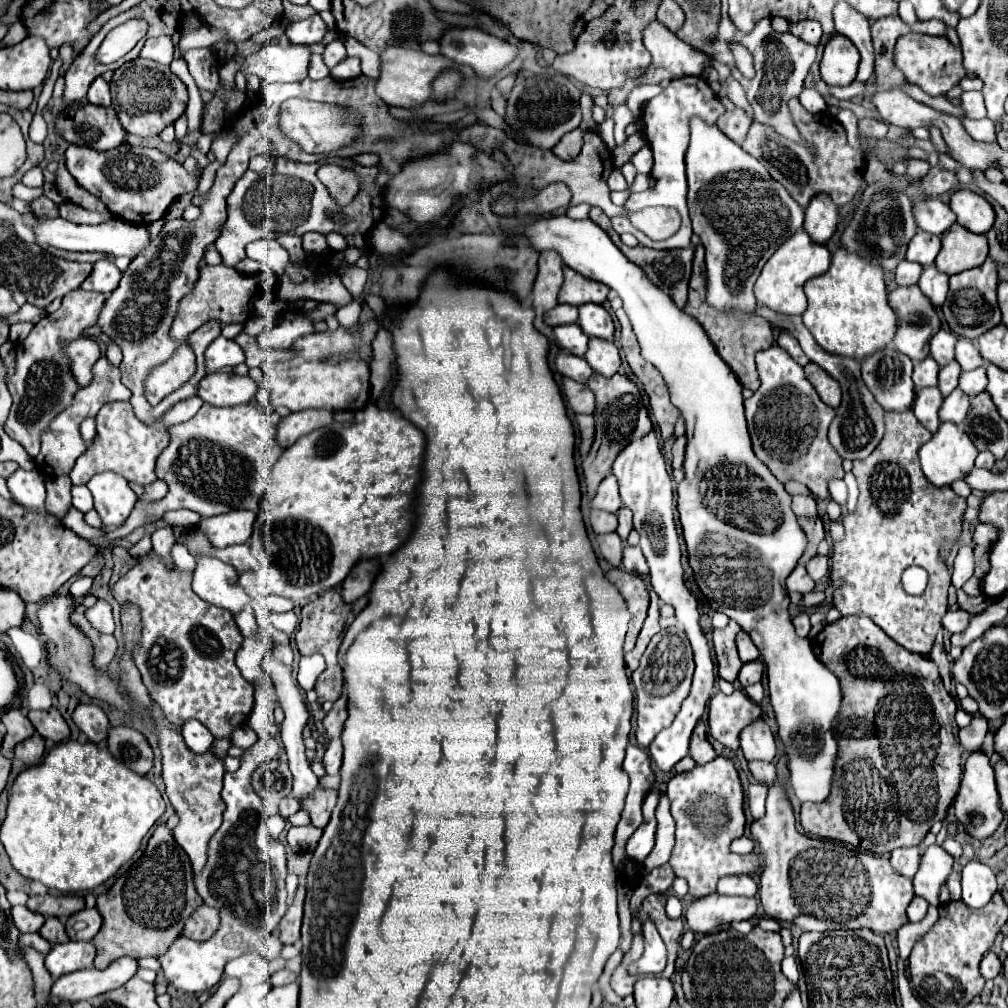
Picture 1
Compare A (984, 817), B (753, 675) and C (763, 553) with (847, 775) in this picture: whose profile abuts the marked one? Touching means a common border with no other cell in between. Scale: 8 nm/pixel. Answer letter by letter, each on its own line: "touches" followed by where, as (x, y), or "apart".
A: touches (960, 781)
B: apart
C: touches (831, 731)

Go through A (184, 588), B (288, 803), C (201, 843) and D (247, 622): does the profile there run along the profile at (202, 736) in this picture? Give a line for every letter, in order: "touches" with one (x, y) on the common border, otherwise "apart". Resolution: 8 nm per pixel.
A: touches (201, 723)
B: apart
C: touches (189, 747)
D: apart

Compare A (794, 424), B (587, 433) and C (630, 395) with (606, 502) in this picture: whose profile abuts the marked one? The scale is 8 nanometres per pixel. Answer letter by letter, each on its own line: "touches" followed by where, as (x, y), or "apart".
A: apart
B: apart
C: touches (599, 484)

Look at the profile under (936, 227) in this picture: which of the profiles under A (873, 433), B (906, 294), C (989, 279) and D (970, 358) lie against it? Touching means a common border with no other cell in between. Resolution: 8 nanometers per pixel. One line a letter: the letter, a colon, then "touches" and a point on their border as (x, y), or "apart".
A: apart
B: apart
C: apart
D: apart

